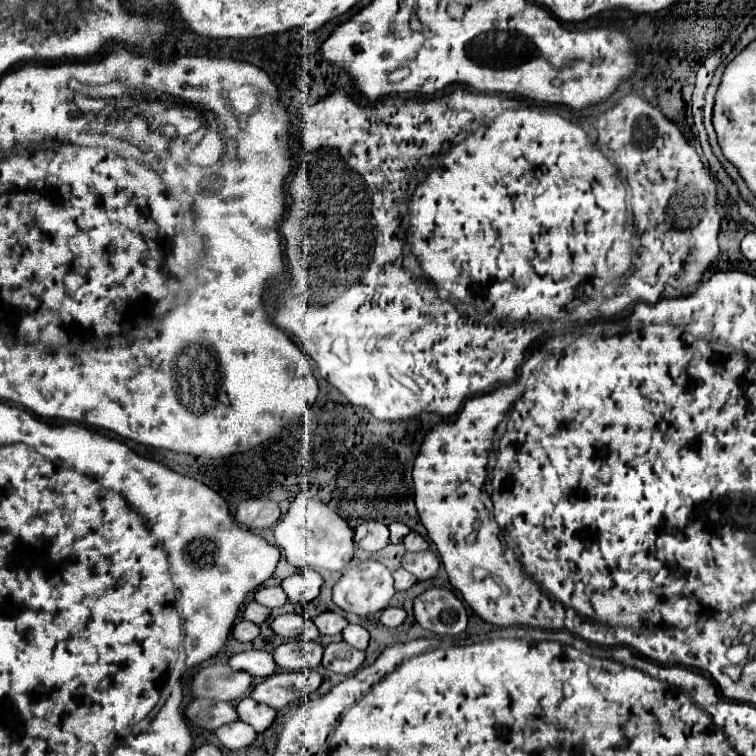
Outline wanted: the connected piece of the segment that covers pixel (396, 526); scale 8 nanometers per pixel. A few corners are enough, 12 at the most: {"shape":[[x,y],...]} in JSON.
{"shape":[[391,523],[391,543],[401,543],[411,531],[405,523]]}

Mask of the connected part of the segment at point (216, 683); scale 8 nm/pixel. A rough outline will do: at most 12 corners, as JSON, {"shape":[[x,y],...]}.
{"shape":[[217,663],[193,677],[193,697],[243,699],[253,677]]}

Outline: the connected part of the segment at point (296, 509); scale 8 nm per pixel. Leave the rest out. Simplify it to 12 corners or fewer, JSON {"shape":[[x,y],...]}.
{"shape":[[305,493],[275,527],[291,565],[341,571],[353,529]]}

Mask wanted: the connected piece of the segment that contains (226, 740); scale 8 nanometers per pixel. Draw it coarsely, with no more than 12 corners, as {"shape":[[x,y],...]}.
{"shape":[[233,721],[215,731],[221,745],[241,749],[257,733],[243,721]]}

